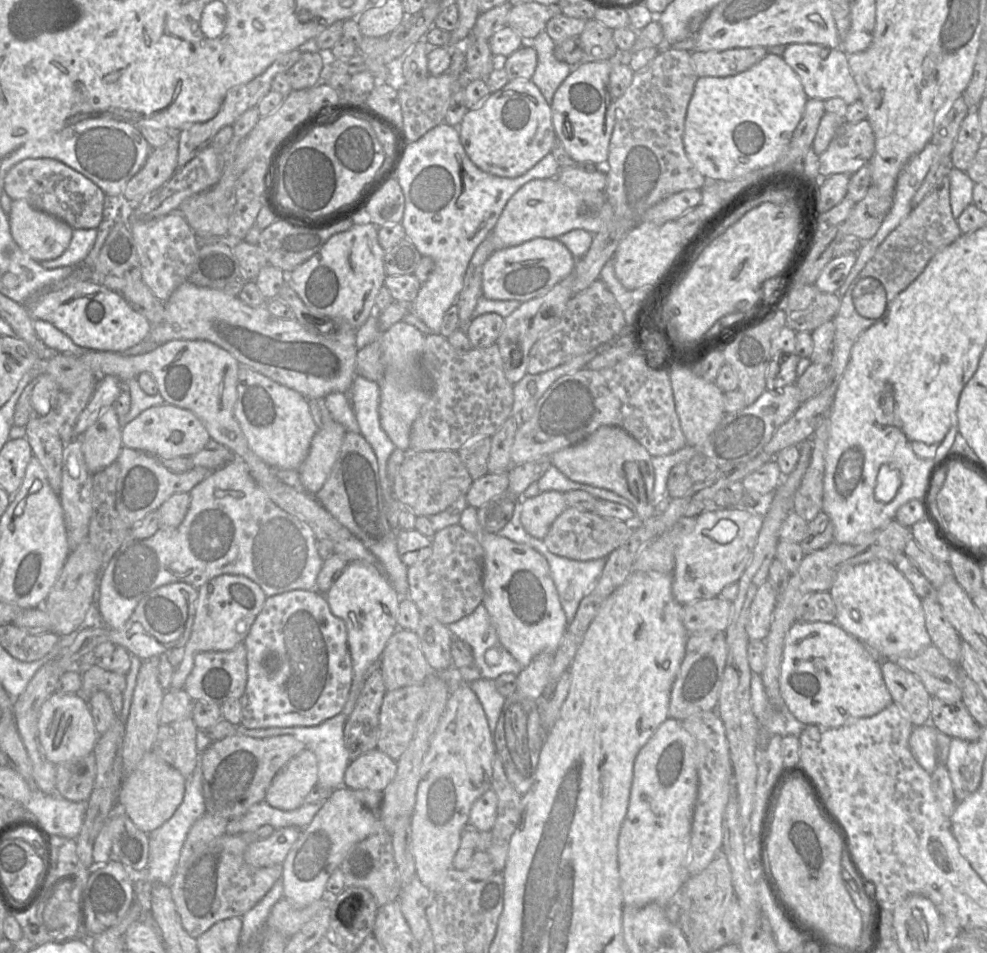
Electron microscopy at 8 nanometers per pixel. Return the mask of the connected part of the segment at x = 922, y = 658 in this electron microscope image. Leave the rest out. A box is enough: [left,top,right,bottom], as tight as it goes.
[886,645,962,700]

